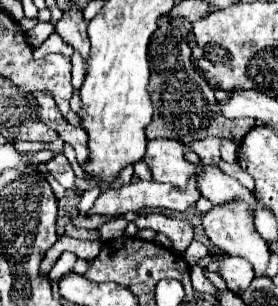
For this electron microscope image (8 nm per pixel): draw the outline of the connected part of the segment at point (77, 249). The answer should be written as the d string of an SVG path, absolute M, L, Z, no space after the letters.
M68 217L57 218L57 229L59 230L59 238L52 248L50 248L40 264L40 274L48 275L56 261L64 251L74 253L78 258L85 260L93 260L98 256L102 249L102 244L99 240L74 240L66 236L64 232L64 221L66 224Z

